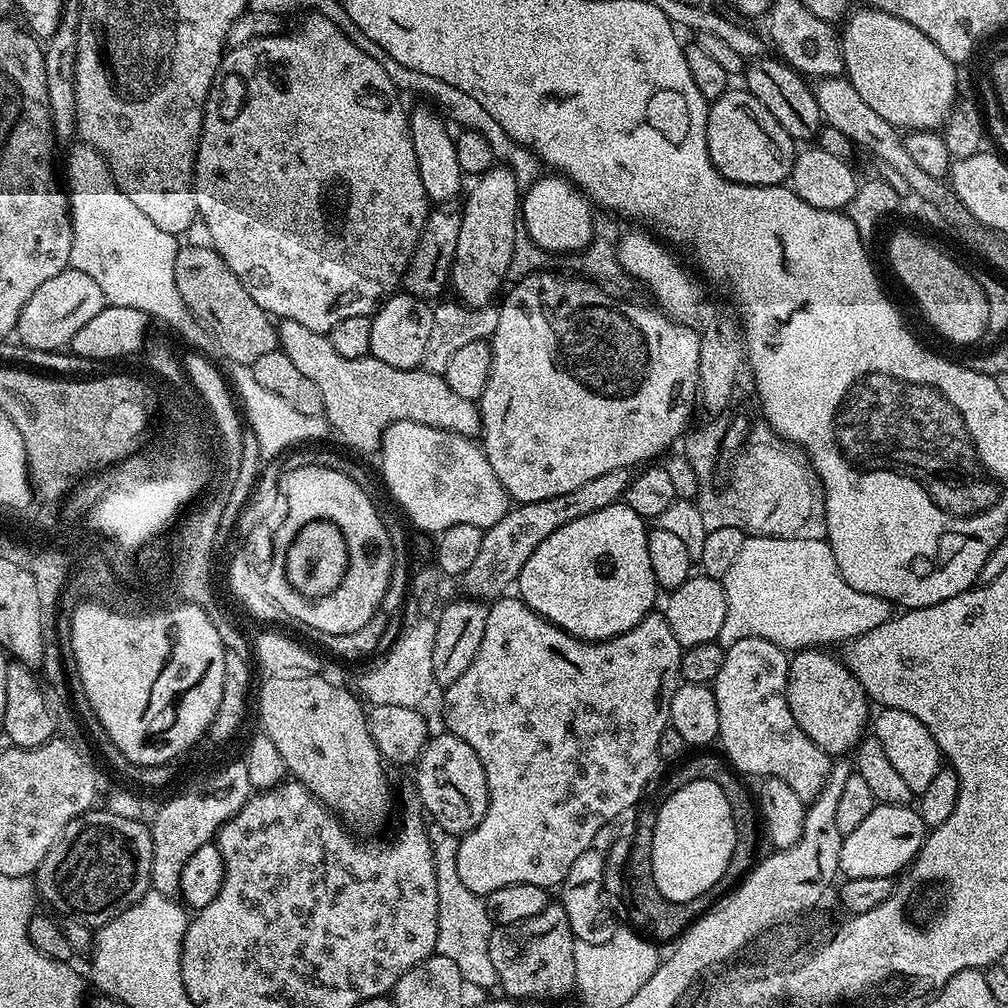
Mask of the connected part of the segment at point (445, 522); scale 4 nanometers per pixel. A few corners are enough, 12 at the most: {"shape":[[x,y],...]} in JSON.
{"shape":[[399,420],[378,449],[424,532],[509,510],[475,439]]}

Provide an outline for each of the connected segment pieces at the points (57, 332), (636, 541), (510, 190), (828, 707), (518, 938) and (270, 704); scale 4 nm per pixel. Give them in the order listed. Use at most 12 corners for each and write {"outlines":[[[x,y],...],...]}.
{"outlines":[[[69,266],[22,306],[15,335],[54,352],[106,305]],[[645,517],[566,522],[522,566],[520,599],[579,640],[657,607]],[[509,168],[463,197],[451,291],[489,307],[508,276],[522,216]],[[839,655],[788,662],[794,722],[827,756],[864,739],[870,701]],[[558,902],[497,924],[503,995],[556,1000],[576,987],[570,918]],[[267,677],[260,724],[345,825],[392,796],[365,705],[322,677]]]}

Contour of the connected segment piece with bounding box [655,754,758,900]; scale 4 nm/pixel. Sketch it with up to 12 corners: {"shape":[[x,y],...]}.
{"shape":[[723,755],[685,759],[664,781],[662,801],[682,785],[718,782],[734,818],[734,854],[718,882],[722,899],[752,868],[758,804]]}

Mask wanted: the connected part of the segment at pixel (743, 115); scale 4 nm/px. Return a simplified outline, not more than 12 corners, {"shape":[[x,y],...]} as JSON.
{"shape":[[743,87],[711,101],[706,146],[735,184],[783,185],[797,145]]}

